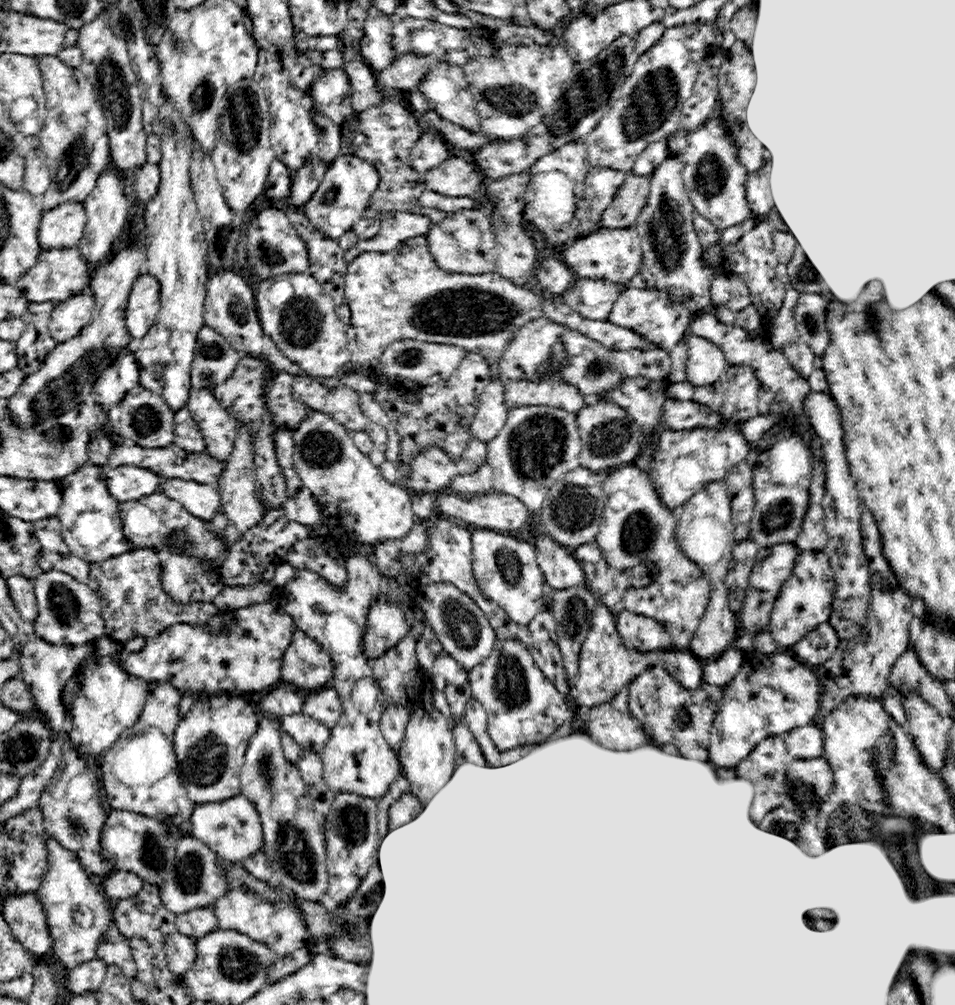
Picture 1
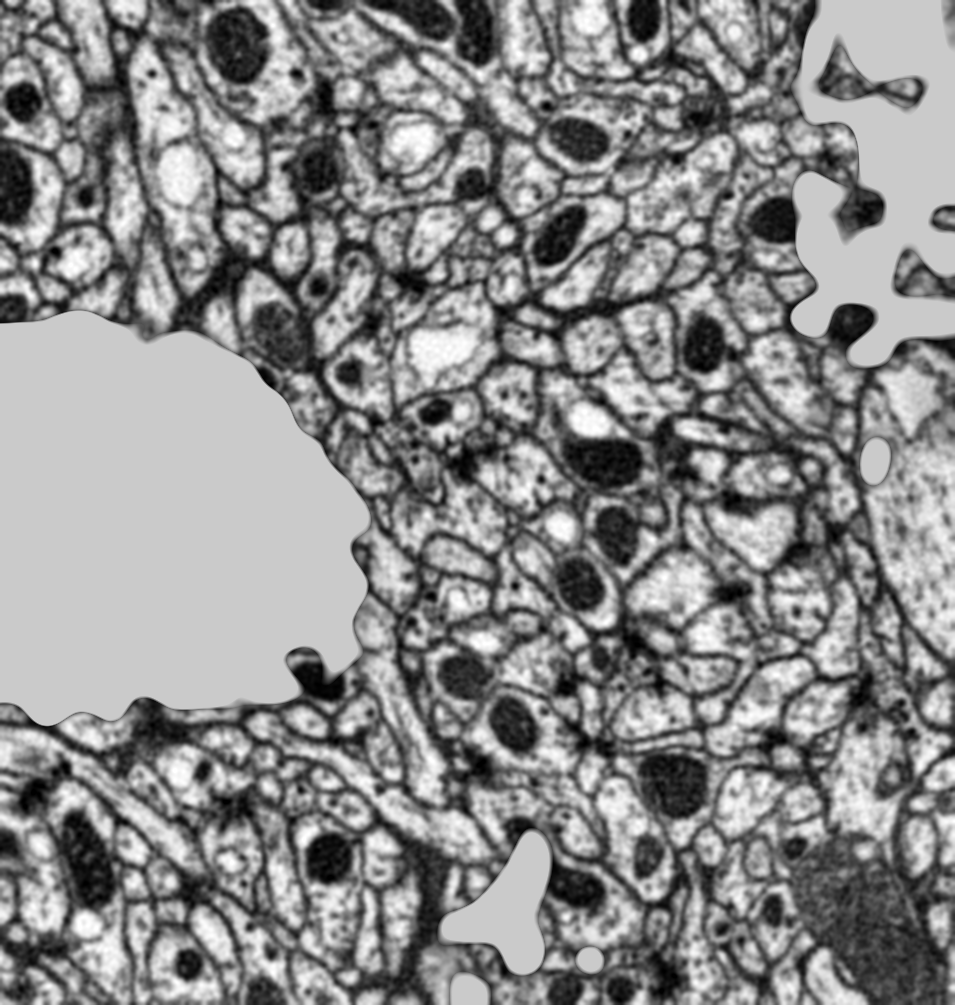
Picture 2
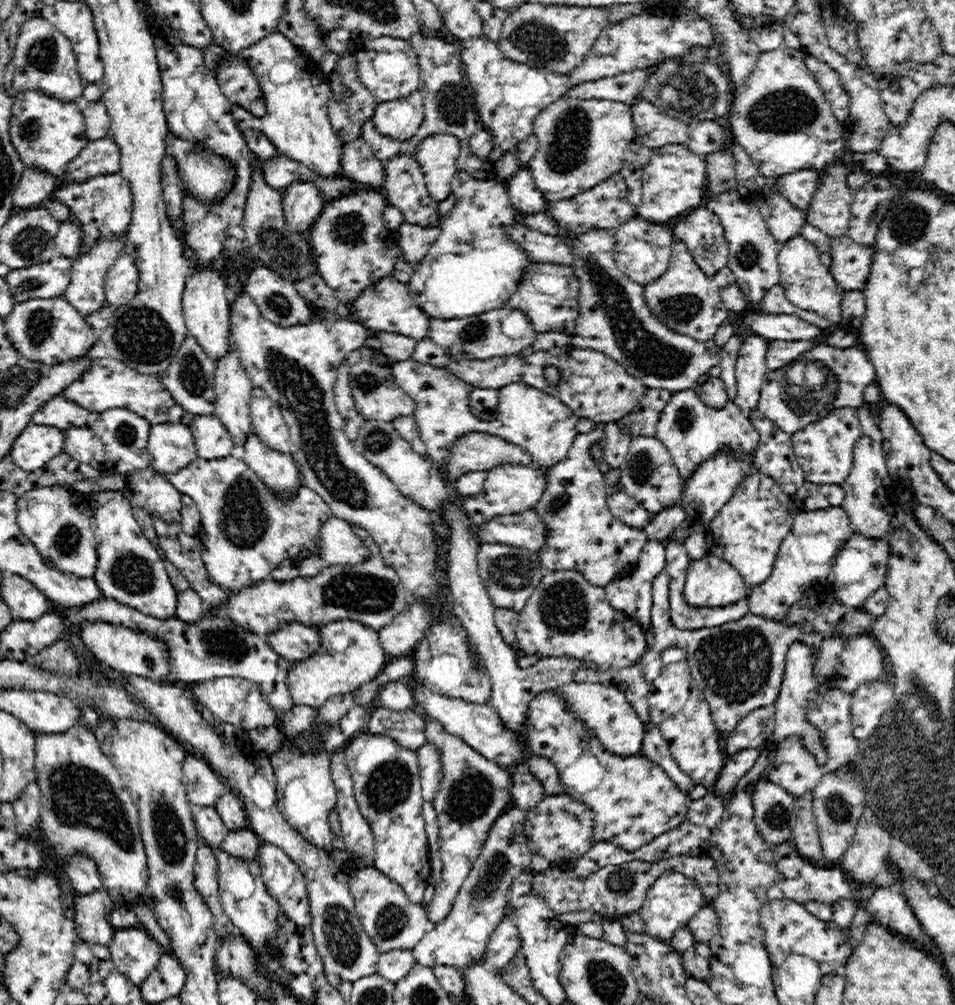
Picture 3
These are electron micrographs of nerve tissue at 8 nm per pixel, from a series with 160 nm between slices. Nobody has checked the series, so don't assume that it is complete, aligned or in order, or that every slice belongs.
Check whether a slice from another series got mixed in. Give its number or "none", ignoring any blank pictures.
none

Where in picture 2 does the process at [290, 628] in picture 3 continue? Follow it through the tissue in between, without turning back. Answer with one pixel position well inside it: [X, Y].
[452, 832]

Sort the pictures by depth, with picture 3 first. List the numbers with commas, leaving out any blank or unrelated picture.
3, 2, 1

